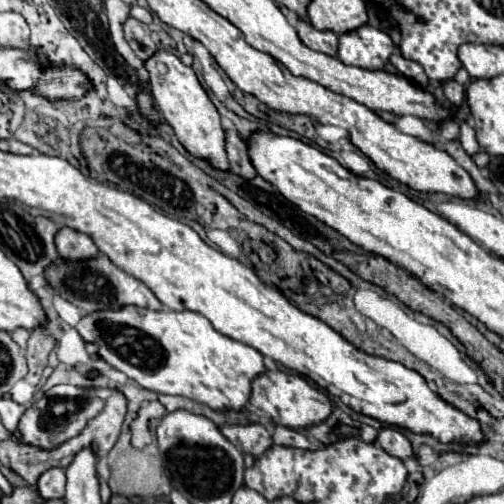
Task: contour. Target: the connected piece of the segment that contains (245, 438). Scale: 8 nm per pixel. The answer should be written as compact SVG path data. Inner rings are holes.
M259 422L245 424L245 426L243 424L223 424L221 434L229 442L233 442L241 452L249 452L255 458L273 444L269 430Z

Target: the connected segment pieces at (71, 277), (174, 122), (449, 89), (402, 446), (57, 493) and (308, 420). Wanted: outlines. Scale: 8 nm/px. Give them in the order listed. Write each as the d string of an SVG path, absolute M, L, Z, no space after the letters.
M105 254L87 258L87 260L57 258L51 266L45 268L45 278L47 278L47 284L55 290L55 294L65 298L79 310L85 310L87 314L95 310L117 310L119 306L125 306L125 304L161 310L161 302L155 298L155 294L141 280L121 272Z
M157 48L151 58L145 60L145 68L149 72L149 84L155 98L155 104L167 124L173 126L179 142L197 158L205 158L211 166L219 170L227 170L227 154L225 154L225 134L219 122L219 112L209 100L207 92L199 84L193 68L185 66L179 56Z
M455 80L445 82L445 84L443 84L443 94L445 94L445 98L447 98L451 104L461 106L461 102L463 102L463 86L461 86L461 84L457 84Z
M383 426L377 434L377 442L381 444L381 448L385 452L389 452L391 456L397 456L401 460L405 458L413 458L413 448L411 448L411 442L395 428L389 428L389 426Z
M49 468L39 476L37 488L39 488L39 494L45 500L53 500L53 498L61 498L63 496L65 482L67 482L67 478L65 478L65 470L63 468Z
M265 370L259 374L251 384L251 398L249 404L261 408L269 414L273 424L287 426L287 428L309 428L325 422L331 416L331 400L325 392L313 388L303 376L283 372L283 370Z

